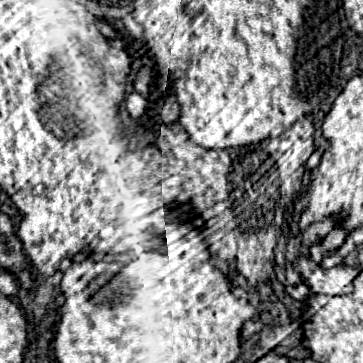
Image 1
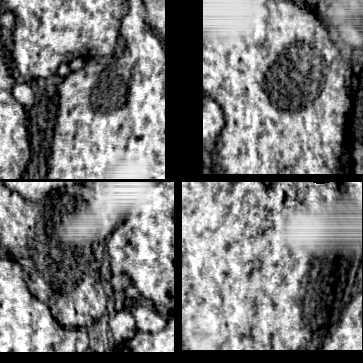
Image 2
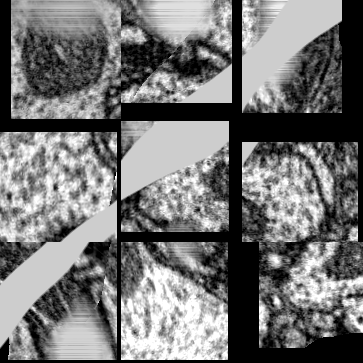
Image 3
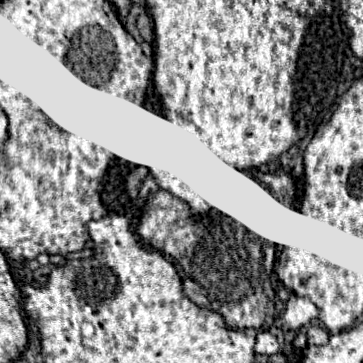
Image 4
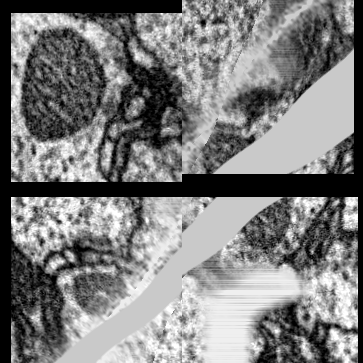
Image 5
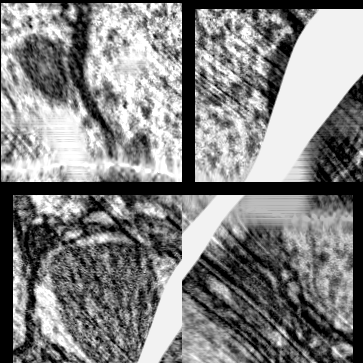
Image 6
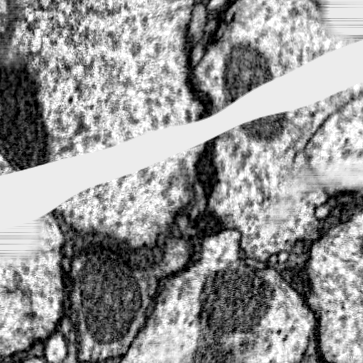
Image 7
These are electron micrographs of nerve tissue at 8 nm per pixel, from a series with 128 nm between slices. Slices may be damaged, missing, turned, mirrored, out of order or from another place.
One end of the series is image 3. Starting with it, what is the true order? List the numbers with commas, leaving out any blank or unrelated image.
3, 5, 1, 2, 4, 7, 6

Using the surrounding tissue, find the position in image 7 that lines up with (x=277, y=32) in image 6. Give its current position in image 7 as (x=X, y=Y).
(x=22, y=63)

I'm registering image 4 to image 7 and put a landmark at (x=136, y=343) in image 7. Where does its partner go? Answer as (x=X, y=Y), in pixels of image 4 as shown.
(x=201, y=314)

